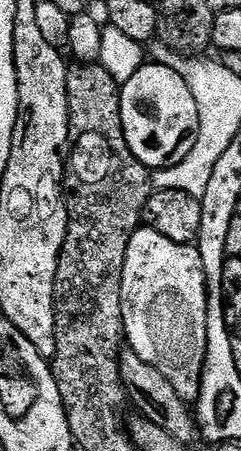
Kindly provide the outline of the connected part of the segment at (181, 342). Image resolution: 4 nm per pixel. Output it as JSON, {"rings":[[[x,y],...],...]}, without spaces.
{"rings":[[[141,226],[126,246],[122,270],[122,306],[124,307],[124,335],[127,347],[138,358],[150,362],[174,386],[178,398],[186,402],[200,399],[204,377],[204,363],[208,357],[208,279],[196,244],[170,242],[158,230]]]}

